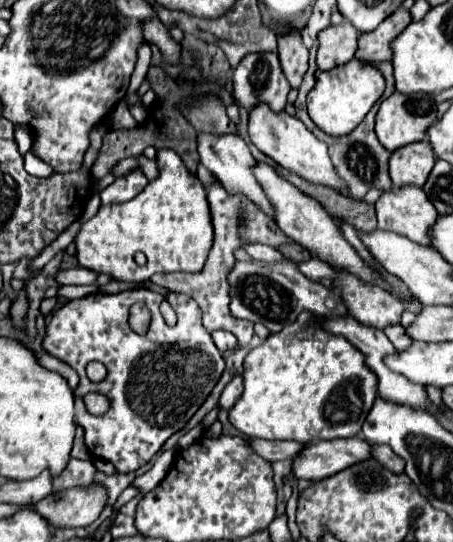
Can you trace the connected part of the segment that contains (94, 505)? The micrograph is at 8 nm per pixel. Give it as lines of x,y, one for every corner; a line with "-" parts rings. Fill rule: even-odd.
99,482
89,486
65,488
37,502
35,510
49,520
51,526
89,526
107,506
107,488

